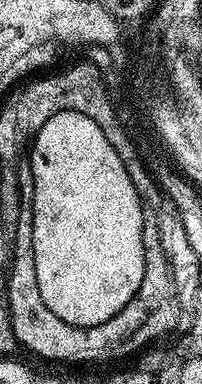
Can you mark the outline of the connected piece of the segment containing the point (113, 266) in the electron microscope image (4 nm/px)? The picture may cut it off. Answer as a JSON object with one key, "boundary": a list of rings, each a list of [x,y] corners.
{"boundary":[[[73,110],[58,112],[54,116],[50,116],[50,120],[46,120],[46,124],[42,124],[42,128],[31,141],[30,158],[31,154],[30,165],[34,176],[34,186],[30,193],[30,199],[32,199],[30,231],[33,234],[33,250],[38,255],[40,266],[42,300],[46,300],[46,308],[50,308],[53,318],[66,320],[70,325],[103,327],[111,317],[126,308],[127,302],[139,291],[144,271],[144,235],[146,233],[144,218],[146,219],[146,211],[122,160],[118,160],[118,152],[114,152],[110,140],[106,140],[106,136],[102,136],[102,128],[98,128],[98,124],[94,124],[94,120],[90,120],[90,116],[82,116]]]}

